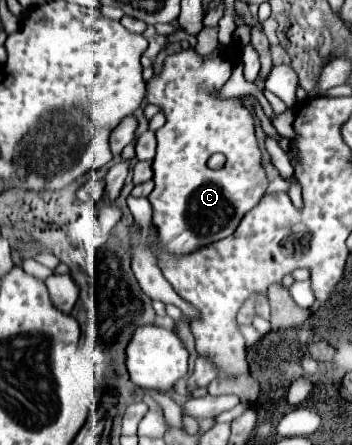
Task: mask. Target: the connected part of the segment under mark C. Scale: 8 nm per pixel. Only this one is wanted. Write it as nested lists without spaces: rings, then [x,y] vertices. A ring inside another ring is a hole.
[[[185,49],[177,55],[167,57],[163,73],[155,75],[147,83],[147,101],[159,105],[167,117],[167,123],[155,133],[157,135],[157,155],[153,161],[155,189],[149,195],[149,201],[153,205],[153,221],[159,227],[159,247],[169,255],[189,255],[205,245],[211,245],[219,239],[233,235],[237,225],[241,223],[241,217],[245,217],[245,213],[249,213],[249,209],[253,209],[267,191],[269,181],[265,177],[265,169],[261,167],[261,151],[257,147],[251,113],[243,107],[243,101],[239,97],[217,101],[211,95],[213,91],[221,89],[225,81],[231,77],[233,69],[231,59],[233,59],[231,49],[207,61],[203,61],[203,57],[195,53],[195,49]],[[213,153],[223,153],[227,157],[223,169],[215,171],[207,167],[207,159]]]

